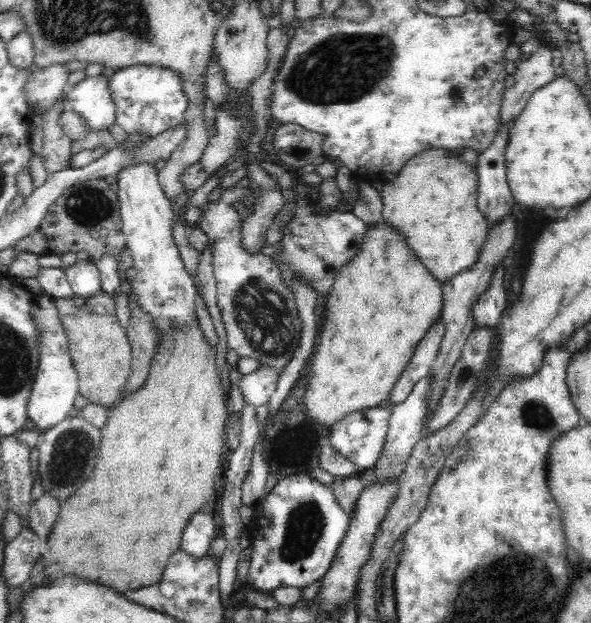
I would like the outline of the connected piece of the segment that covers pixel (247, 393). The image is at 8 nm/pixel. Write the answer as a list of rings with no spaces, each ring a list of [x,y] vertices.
[[[260,366],[258,370],[240,378],[240,389],[244,401],[254,408],[268,405],[269,399],[275,394],[281,372],[270,366]]]

